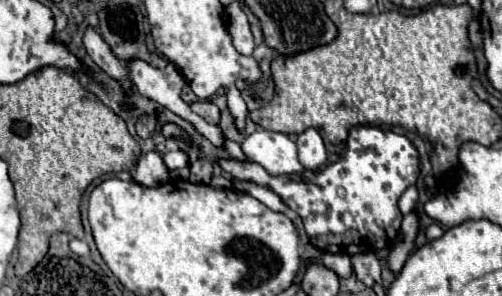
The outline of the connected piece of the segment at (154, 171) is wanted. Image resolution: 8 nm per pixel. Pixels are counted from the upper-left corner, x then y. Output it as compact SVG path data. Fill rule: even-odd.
M151 151L145 157L141 157L137 163L137 169L133 173L133 183L143 185L143 187L157 187L157 185L165 183L167 179L169 179L167 167L157 151Z

